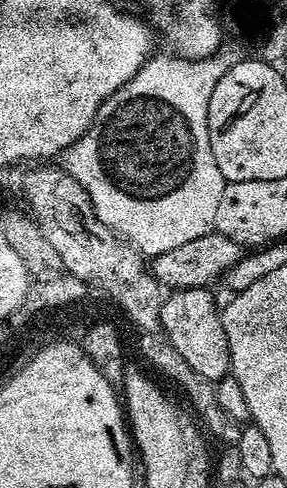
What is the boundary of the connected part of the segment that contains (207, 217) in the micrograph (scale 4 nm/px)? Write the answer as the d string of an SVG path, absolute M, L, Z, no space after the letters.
M223 53L206 57L171 57L175 59L158 59L152 57L137 74L117 93L113 93L99 106L89 129L74 145L65 151L65 168L84 187L89 201L98 217L120 238L127 240L144 257L154 257L161 253L169 253L169 249L177 249L177 245L185 245L188 241L197 241L197 237L205 237L215 231L214 217L217 205L220 204L225 180L221 169L217 169L217 161L213 161L213 149L209 145L209 97L213 97L213 89L217 89L217 81L227 72L229 59Z

